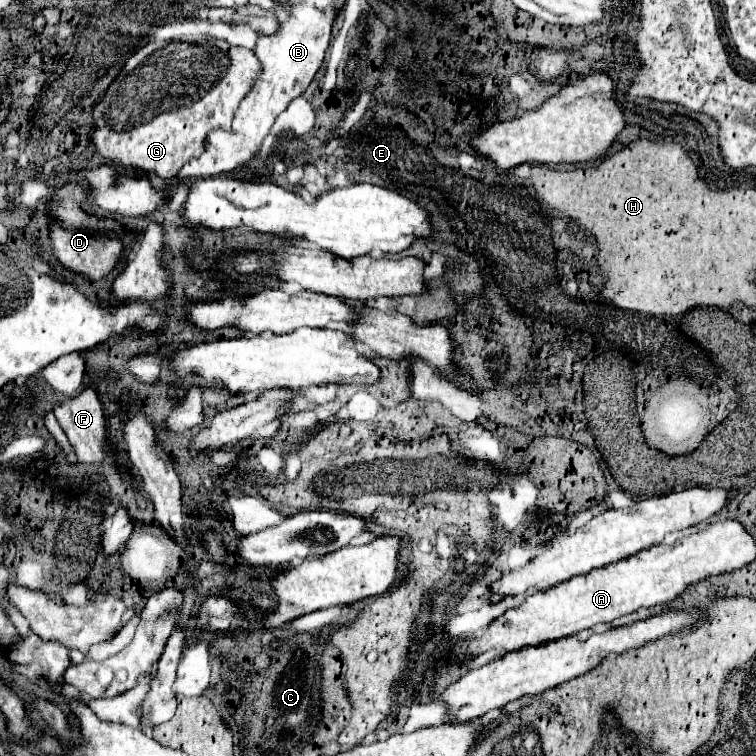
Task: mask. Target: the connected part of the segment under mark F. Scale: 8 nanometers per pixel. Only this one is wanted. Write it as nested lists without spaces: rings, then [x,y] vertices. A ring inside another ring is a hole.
[[[92,386],[84,388],[76,398],[66,398],[62,404],[54,406],[54,416],[56,416],[58,424],[62,426],[62,430],[66,432],[70,444],[74,446],[76,456],[78,456],[80,462],[84,462],[84,464],[102,464],[104,460],[108,460],[110,466],[114,466],[116,474],[120,476],[122,484],[128,490],[134,490],[136,488],[138,476],[134,472],[134,466],[130,464],[126,452],[116,450],[110,444],[110,440],[108,440],[108,426],[106,426],[106,414],[104,414],[102,402],[98,398],[98,392]]]

